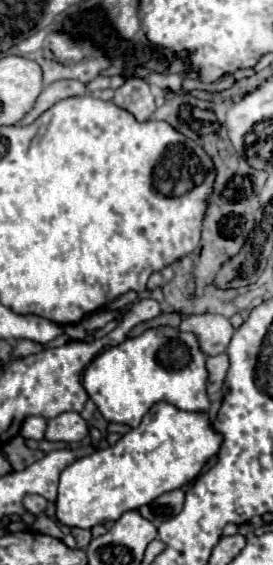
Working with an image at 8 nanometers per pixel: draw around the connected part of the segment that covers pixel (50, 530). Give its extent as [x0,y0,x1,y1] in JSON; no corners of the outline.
[32,516,64,540]

